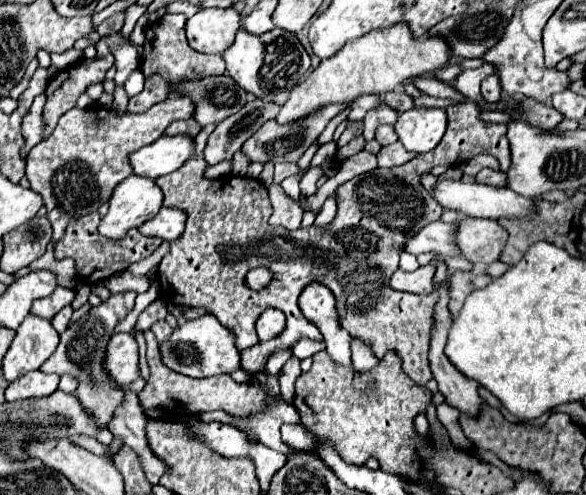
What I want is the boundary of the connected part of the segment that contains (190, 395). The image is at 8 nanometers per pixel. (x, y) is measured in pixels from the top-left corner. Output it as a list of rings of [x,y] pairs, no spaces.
[[[151,331],[145,333],[147,341],[147,365],[149,365],[149,379],[145,389],[137,395],[143,409],[161,407],[167,413],[181,413],[181,415],[197,415],[205,411],[225,411],[237,419],[251,417],[255,413],[263,413],[267,409],[265,391],[259,385],[259,381],[247,381],[247,383],[235,383],[229,375],[219,377],[207,377],[207,379],[191,379],[187,375],[179,375],[167,367],[163,367],[159,357],[159,345]]]

